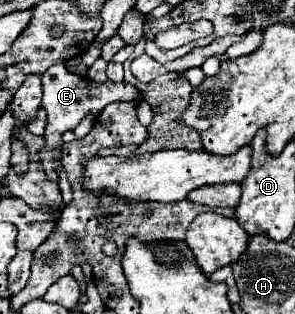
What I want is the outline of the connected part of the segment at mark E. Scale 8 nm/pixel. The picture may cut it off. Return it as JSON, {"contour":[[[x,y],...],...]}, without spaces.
{"contour":[[[58,63],[52,65],[44,75],[42,75],[42,87],[44,87],[44,99],[42,99],[42,107],[48,113],[48,125],[46,125],[46,149],[40,151],[42,157],[42,165],[44,171],[48,175],[48,179],[52,179],[54,183],[58,183],[58,175],[54,171],[54,163],[60,159],[60,145],[62,145],[62,133],[68,129],[74,129],[86,115],[100,115],[100,111],[104,111],[104,107],[108,103],[116,101],[136,101],[140,97],[140,91],[130,85],[130,83],[114,83],[106,81],[104,83],[96,83],[90,81],[88,77],[80,77],[80,75],[70,75],[70,71]]]}

